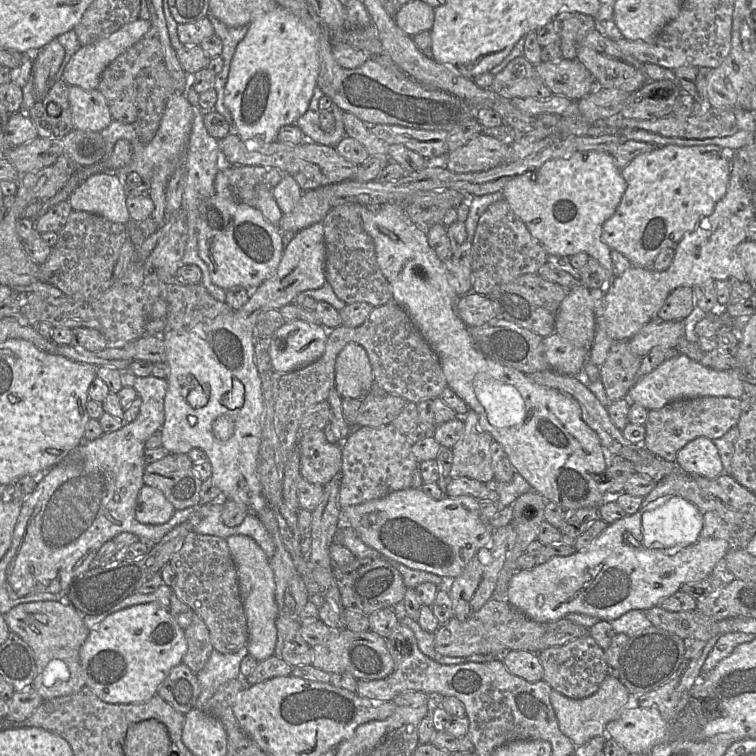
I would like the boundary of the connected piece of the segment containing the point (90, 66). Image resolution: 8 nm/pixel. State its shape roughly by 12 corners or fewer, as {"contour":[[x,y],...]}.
{"contour":[[138,18],[82,45],[66,65],[70,86],[97,89],[104,69],[150,27]]}

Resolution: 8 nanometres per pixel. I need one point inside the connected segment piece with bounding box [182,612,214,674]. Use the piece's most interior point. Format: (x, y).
(199, 646)

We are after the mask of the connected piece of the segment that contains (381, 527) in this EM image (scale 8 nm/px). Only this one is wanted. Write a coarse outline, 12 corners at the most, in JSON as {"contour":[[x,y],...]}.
{"contour":[[420,488],[341,508],[389,561],[451,578],[494,531]]}

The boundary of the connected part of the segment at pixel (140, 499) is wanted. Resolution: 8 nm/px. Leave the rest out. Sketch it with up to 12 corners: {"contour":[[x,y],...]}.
{"contour":[[144,485],[137,497],[136,519],[168,522],[176,509],[157,488]]}

